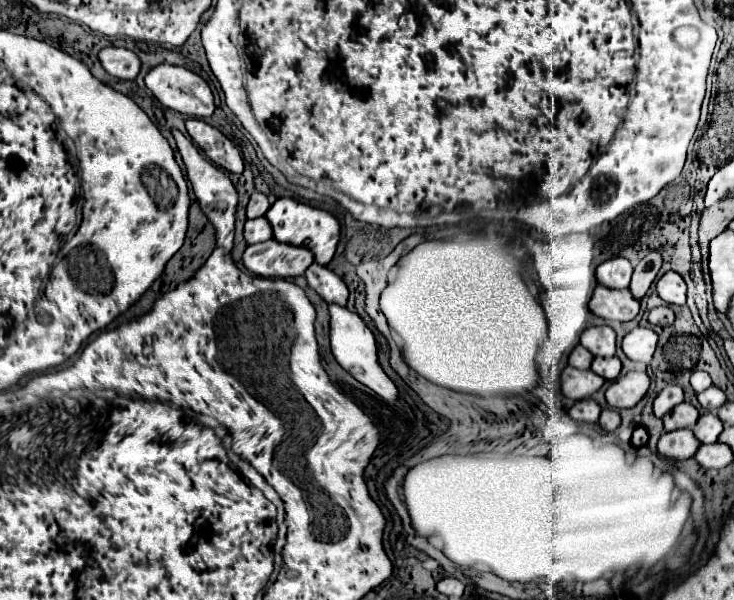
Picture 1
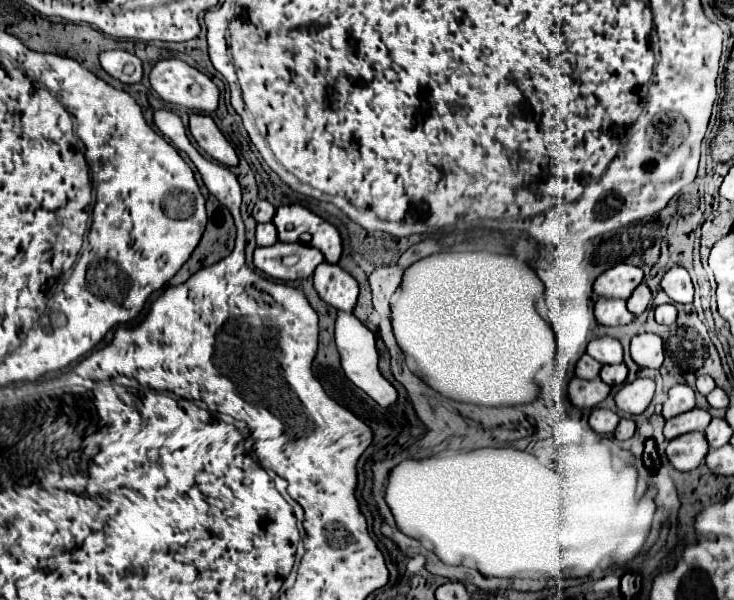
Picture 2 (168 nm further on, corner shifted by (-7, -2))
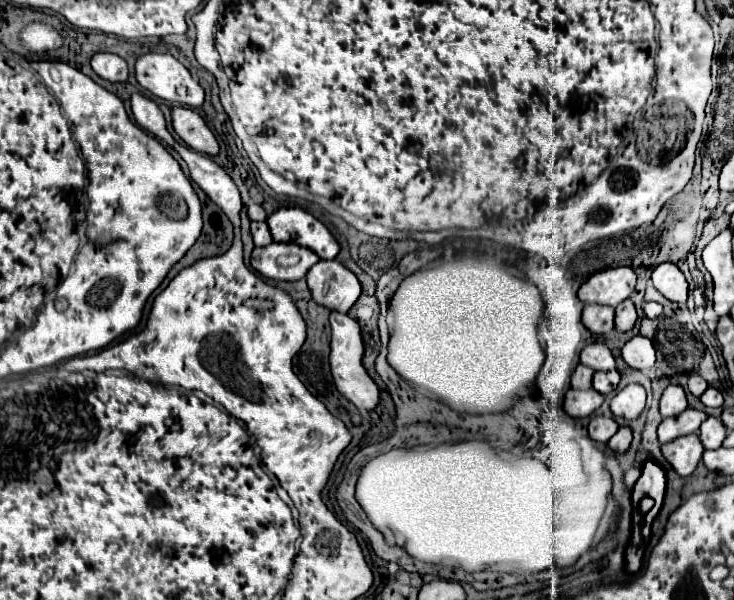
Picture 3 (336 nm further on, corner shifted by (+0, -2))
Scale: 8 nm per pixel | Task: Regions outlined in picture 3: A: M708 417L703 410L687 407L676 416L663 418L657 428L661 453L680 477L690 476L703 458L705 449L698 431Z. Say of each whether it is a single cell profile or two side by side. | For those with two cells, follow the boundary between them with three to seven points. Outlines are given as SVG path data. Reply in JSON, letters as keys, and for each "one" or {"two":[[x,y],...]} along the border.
{"A":{"two":[[697,433],[688,433],[675,437],[662,445]]}}

